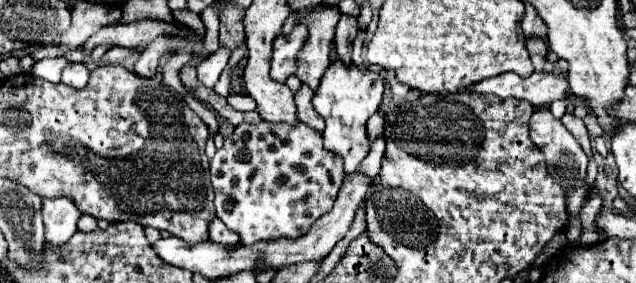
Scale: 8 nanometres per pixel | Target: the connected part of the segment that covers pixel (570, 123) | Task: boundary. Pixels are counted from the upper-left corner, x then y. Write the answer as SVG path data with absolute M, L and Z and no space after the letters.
M570 111L562 117L562 123L564 123L564 127L576 137L576 141L582 145L582 149L584 149L588 155L592 155L592 149L590 149L590 137L588 137L586 125L584 125L580 119L576 119Z

